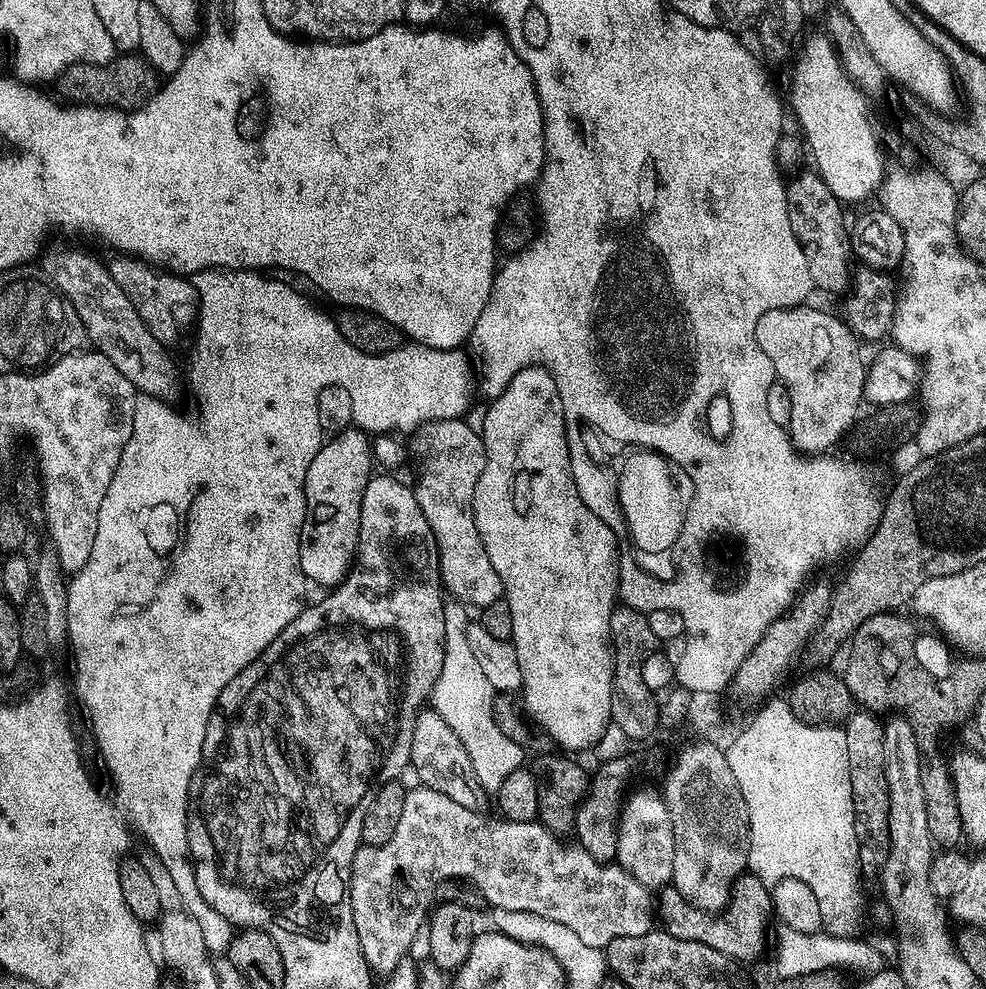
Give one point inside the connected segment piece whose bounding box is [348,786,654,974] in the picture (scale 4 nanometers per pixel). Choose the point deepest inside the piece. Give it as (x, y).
(523, 866)

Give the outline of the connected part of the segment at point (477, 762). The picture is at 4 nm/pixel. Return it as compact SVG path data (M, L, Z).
M445 599L442 618L446 618L446 642L442 658L442 672L438 674L438 682L434 682L430 697L431 707L446 718L446 724L458 734L462 746L466 746L466 754L472 759L472 772L476 775L481 789L495 790L502 786L506 774L525 763L525 749L519 748L498 726L492 717L493 690L490 682L486 682L486 674L482 674L474 653L470 650L470 642L466 642L466 630L469 626L469 609L461 600Z

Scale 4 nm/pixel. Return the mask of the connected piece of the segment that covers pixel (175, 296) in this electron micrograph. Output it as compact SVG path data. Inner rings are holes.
M120 254L112 259L116 260L107 261L108 273L114 282L118 282L118 286L122 286L122 294L130 298L134 310L138 310L138 318L146 322L150 334L154 334L154 338L165 346L178 343L180 335L198 320L198 297L191 279L161 270L134 256Z

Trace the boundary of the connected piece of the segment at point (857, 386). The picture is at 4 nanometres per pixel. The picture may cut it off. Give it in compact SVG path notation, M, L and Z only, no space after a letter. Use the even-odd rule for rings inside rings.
M808 307L766 310L766 314L756 320L756 347L762 355L770 358L777 381L784 384L789 391L791 415L787 429L792 443L801 453L824 454L832 450L836 443L841 443L849 428L858 419L860 404L865 403L866 360L860 357L861 341L839 315L831 316L820 308Z

